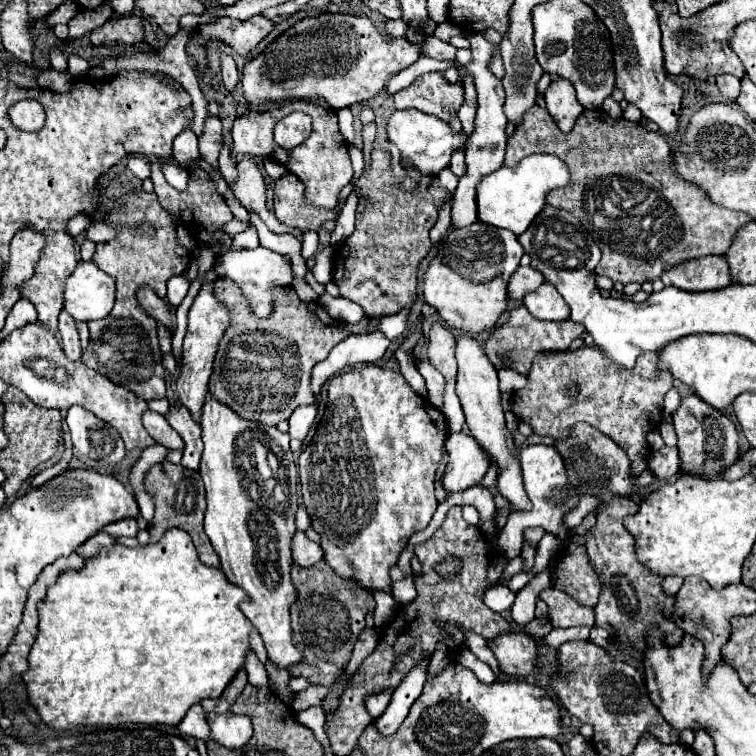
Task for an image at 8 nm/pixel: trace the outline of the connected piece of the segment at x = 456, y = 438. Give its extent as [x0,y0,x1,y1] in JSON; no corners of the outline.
[443,432,489,492]

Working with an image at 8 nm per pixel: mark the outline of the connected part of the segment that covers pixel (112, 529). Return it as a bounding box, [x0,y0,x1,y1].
[103,520,137,536]

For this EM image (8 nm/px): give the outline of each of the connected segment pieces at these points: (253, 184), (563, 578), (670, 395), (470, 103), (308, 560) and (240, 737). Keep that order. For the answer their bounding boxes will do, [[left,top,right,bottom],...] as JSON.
[[233,159,301,238],[555,512,601,608],[665,388,681,416],[457,76,477,134],[291,532,323,568],[207,714,253,750]]

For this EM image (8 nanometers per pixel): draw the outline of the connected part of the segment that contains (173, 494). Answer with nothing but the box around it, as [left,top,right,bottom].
[145,460,219,568]

